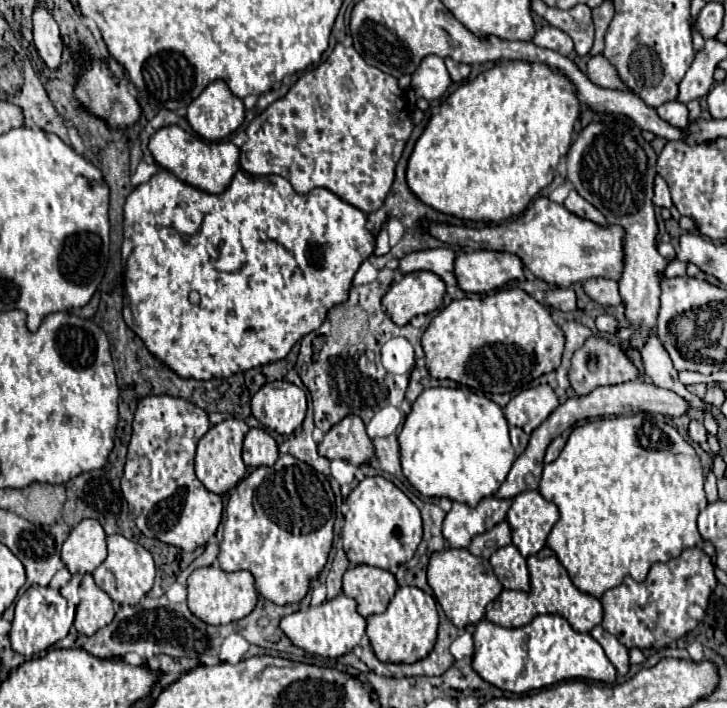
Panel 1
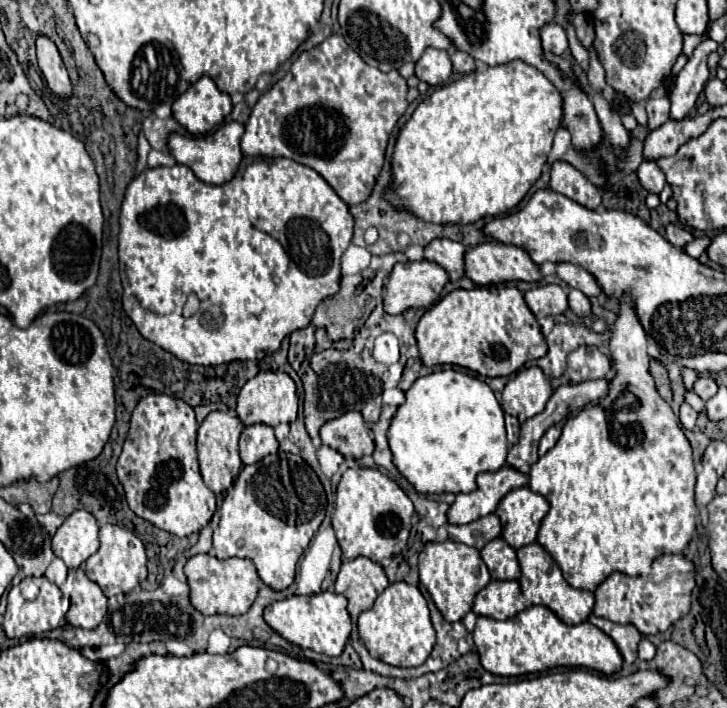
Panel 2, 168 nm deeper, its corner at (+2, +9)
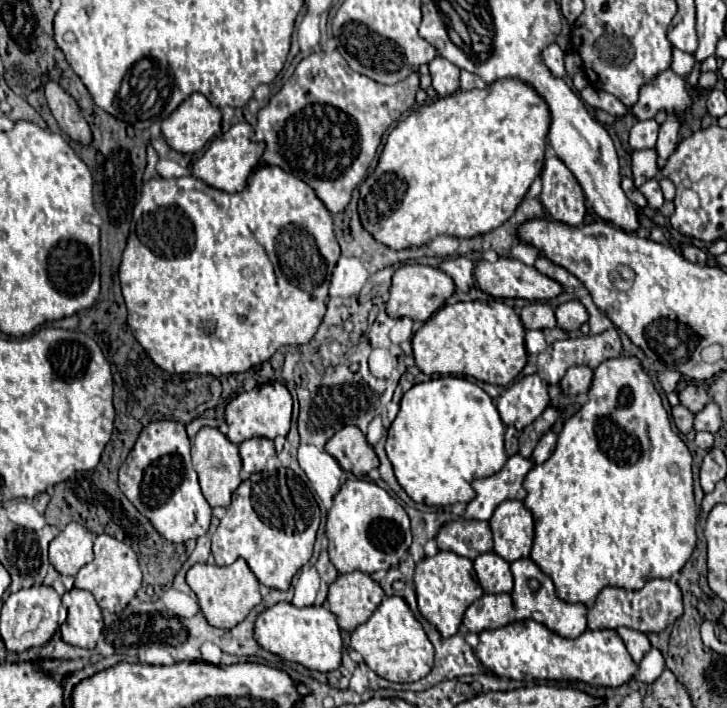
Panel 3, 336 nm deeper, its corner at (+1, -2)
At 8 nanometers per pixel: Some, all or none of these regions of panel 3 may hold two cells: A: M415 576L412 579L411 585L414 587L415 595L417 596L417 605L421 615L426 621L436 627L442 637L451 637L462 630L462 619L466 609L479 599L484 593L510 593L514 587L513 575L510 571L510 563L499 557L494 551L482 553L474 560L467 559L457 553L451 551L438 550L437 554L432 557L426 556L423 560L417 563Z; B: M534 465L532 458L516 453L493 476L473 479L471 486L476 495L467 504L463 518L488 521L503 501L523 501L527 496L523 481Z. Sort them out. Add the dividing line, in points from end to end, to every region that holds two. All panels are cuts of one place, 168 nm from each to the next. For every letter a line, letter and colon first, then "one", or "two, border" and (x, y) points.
A: two, border (473, 560), (473, 573), (484, 592)
B: one

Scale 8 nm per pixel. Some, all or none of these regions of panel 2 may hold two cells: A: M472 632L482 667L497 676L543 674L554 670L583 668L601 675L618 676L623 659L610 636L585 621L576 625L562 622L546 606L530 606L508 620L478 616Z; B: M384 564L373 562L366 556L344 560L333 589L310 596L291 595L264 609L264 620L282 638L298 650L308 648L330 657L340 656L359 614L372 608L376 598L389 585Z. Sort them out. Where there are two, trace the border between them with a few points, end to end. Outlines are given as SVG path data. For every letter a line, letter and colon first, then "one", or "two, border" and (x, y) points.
A: one
B: two, border (332, 589), (341, 593), (346, 598), (346, 609), (353, 622)

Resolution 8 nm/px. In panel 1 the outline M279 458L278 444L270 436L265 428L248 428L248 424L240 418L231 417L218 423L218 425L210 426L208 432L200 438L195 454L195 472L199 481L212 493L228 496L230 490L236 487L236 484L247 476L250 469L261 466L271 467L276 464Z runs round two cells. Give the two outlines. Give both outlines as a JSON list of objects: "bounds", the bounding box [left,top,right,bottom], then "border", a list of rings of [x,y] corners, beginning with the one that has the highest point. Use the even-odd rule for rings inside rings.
[{"bounds":[195,417,249,496],"border":[[[231,417],[210,426],[208,432],[200,438],[195,454],[195,472],[199,481],[212,493],[228,496],[230,490],[247,476],[249,469],[243,461],[243,441],[249,428],[245,421]]]},{"bounds":[242,428,279,470],"border":[[[249,428],[243,441],[242,457],[249,470],[271,467],[279,458],[278,444],[265,428]]]}]

